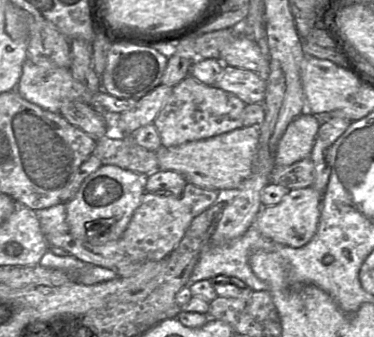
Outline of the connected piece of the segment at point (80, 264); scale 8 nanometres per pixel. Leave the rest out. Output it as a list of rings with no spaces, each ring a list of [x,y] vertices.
[[[51,250],[44,253],[39,264],[48,268],[64,270],[69,273],[73,281],[84,285],[109,281],[118,276],[115,269],[84,262],[71,254],[56,255]]]

